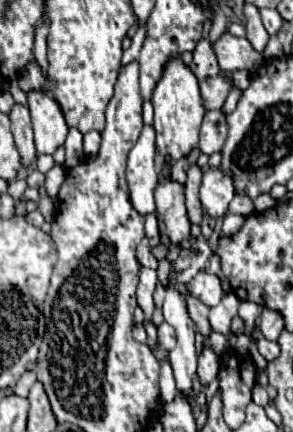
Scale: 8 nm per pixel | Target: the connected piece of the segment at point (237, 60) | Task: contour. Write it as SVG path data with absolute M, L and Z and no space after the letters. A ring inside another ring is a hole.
M225 32L215 44L213 50L217 54L219 66L223 72L233 74L237 70L251 70L257 60L261 60L261 54L257 54L247 38L237 38Z

